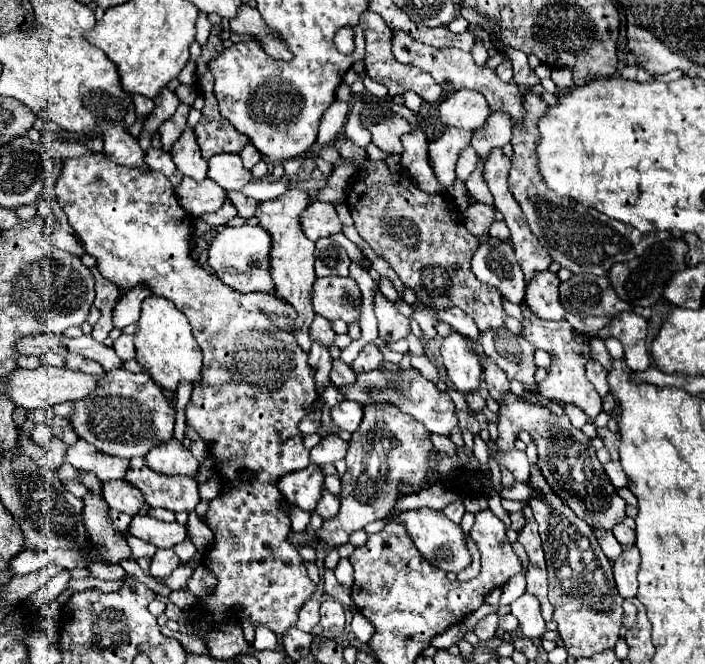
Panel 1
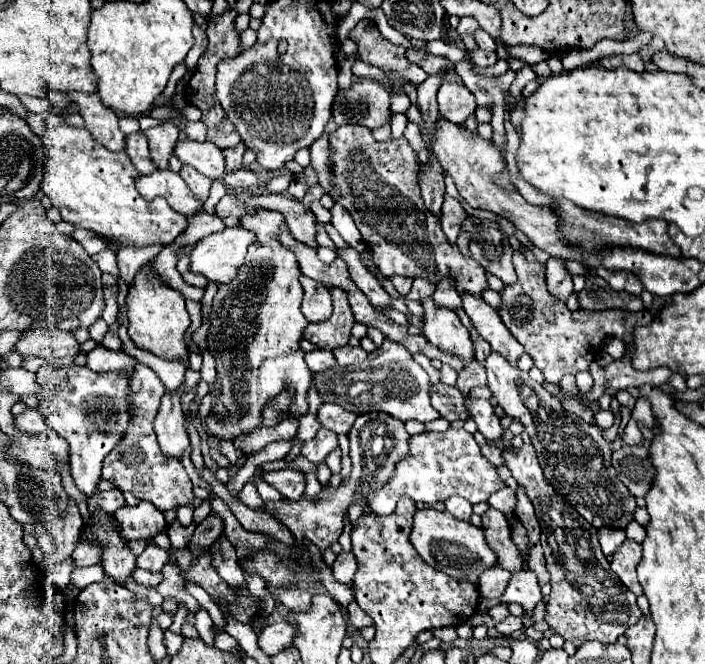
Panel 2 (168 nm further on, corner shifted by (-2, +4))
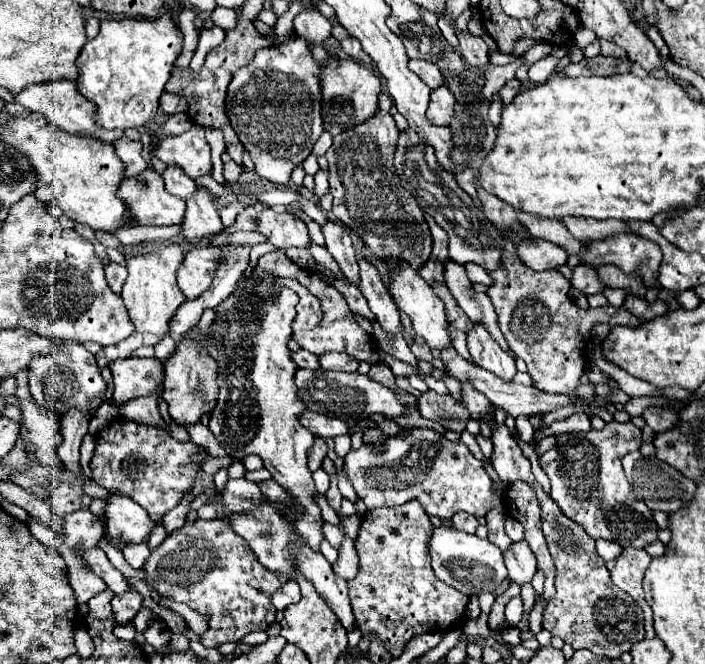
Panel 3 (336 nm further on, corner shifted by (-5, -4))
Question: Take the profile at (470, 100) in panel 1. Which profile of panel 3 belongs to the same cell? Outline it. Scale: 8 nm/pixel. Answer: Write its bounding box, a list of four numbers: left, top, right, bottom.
[428,88,456,126]

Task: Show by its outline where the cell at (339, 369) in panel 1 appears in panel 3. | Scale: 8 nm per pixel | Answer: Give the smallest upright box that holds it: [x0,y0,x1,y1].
[292,350,320,370]

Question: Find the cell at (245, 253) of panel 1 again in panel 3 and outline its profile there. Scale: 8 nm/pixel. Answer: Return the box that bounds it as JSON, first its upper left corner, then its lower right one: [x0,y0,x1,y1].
[178,246,224,300]

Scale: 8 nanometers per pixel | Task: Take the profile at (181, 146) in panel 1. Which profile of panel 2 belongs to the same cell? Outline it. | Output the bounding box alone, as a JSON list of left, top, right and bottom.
[181,166,213,202]

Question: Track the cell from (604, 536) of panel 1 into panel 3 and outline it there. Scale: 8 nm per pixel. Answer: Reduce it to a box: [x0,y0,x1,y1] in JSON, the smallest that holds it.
[596,540,622,562]

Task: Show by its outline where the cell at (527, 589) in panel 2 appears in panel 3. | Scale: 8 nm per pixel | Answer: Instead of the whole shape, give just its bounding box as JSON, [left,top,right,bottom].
[504,542,536,586]

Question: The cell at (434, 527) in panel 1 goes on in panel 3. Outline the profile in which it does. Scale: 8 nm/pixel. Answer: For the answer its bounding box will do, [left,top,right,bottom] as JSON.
[428,526,508,594]

